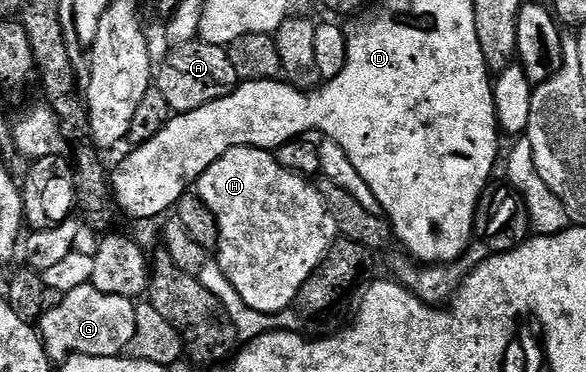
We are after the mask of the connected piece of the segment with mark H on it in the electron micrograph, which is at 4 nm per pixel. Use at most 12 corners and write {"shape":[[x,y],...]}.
{"shape":[[264,148],[202,169],[216,263],[282,314],[322,240],[322,200]]}

